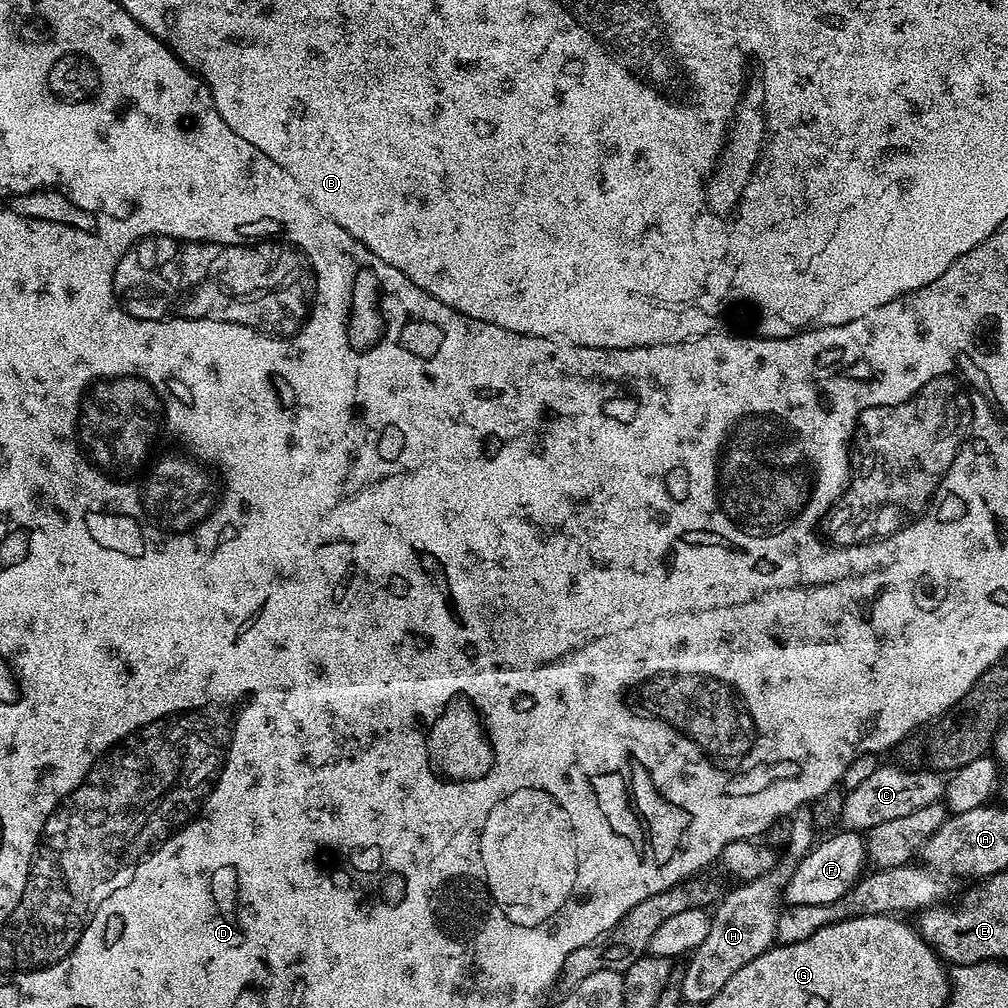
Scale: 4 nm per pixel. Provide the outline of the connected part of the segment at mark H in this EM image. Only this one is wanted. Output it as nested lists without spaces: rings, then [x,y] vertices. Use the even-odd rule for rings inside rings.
[[[809,807],[796,809],[788,823],[788,844],[784,852],[781,851],[776,866],[758,878],[737,883],[736,889],[715,905],[716,913],[713,911],[710,916],[710,930],[702,946],[687,957],[688,969],[680,980],[680,992],[686,1003],[703,1006],[718,994],[718,990],[722,990],[722,986],[726,986],[726,982],[730,982],[730,978],[734,978],[734,974],[738,974],[738,970],[742,970],[742,966],[746,966],[746,962],[754,962],[754,958],[773,947],[778,915],[776,902],[781,901],[784,884],[794,874],[798,862],[808,855],[816,842],[816,827]]]

